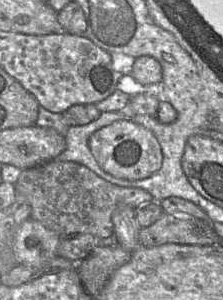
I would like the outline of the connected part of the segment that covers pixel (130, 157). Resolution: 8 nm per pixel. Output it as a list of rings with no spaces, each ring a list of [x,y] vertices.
[[[129,119],[114,121],[96,130],[88,145],[99,166],[110,175],[127,180],[140,180],[157,172],[163,162],[161,146],[150,130]]]

